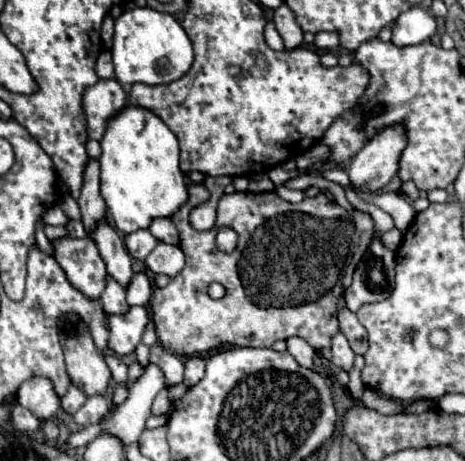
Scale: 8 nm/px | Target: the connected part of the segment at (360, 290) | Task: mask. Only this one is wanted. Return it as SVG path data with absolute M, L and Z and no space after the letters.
M374 235L362 261L354 271L352 285L344 291L344 301L350 311L358 311L364 303L384 301L394 289L396 251L388 249L380 235Z

